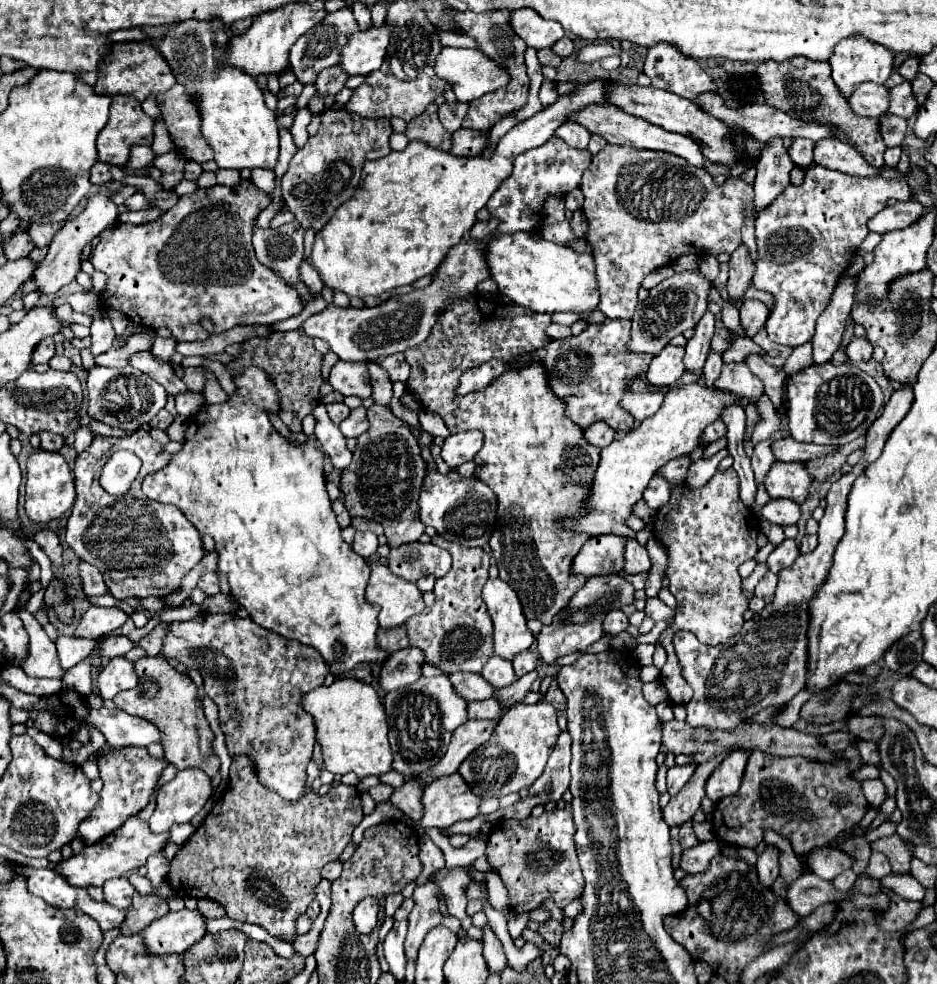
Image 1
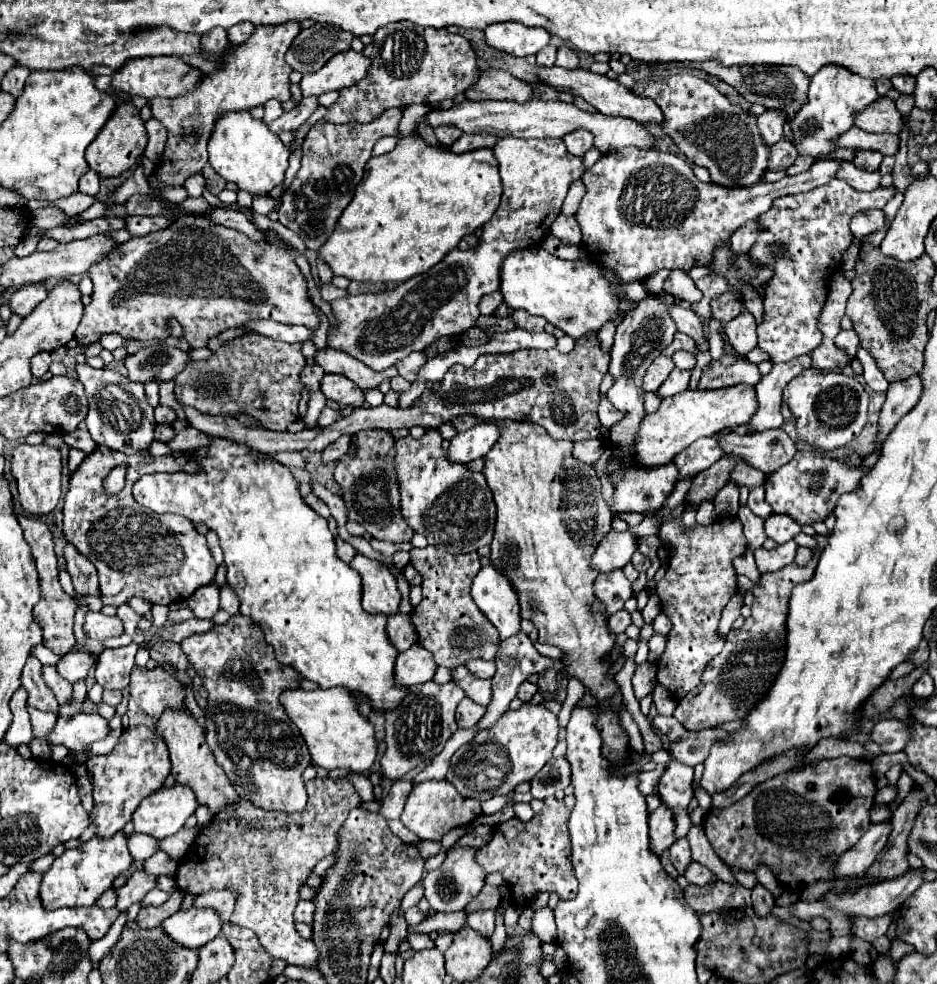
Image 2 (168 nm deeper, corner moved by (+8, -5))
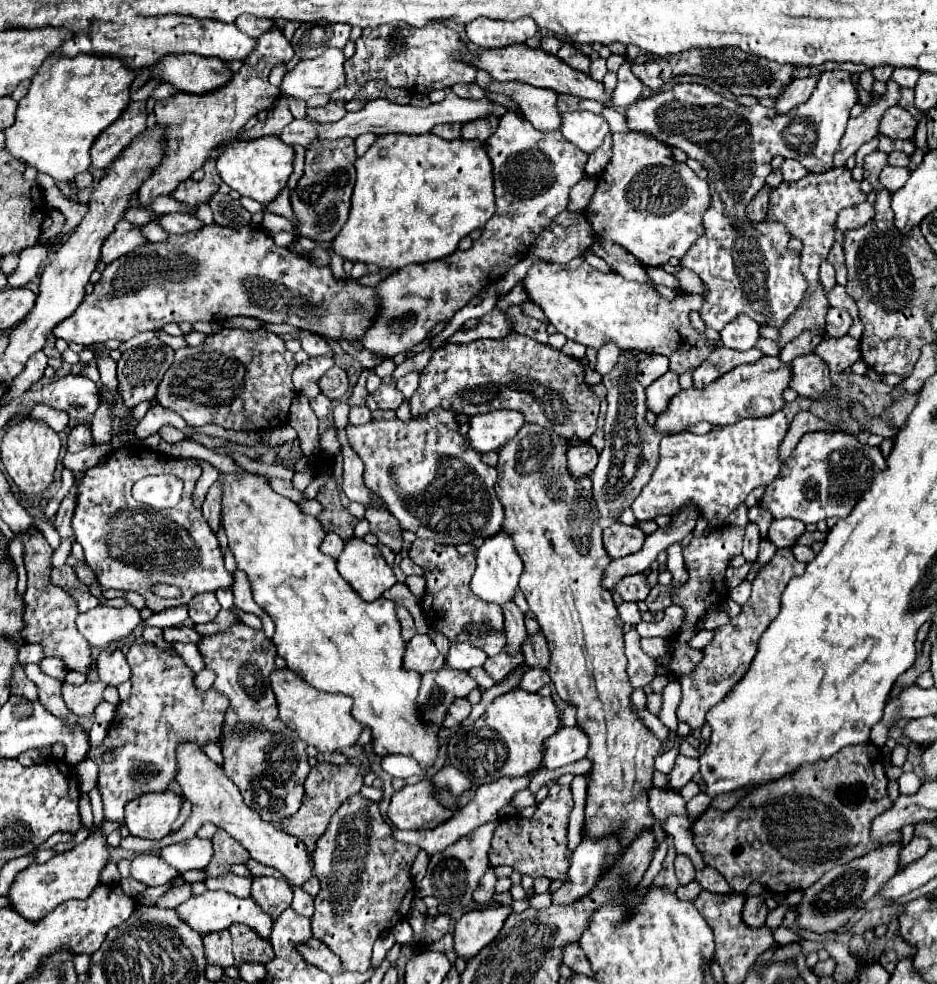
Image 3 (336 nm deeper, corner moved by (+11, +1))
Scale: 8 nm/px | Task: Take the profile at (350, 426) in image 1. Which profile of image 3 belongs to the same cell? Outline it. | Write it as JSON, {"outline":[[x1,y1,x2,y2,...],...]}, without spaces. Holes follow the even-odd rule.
{"outline":[[508,334,506,338,496,340,474,340,470,344,442,344,434,356,430,358,426,370,420,374,420,386,416,394,410,398,410,414,424,416,434,408,444,408,454,414,484,414,492,410,516,410,526,422,540,424,550,428,562,438,578,438,588,440,596,430,596,418,600,410,600,400,592,392,592,388,584,382,584,360,566,356,562,350,554,350,548,344,540,344,524,334]]}

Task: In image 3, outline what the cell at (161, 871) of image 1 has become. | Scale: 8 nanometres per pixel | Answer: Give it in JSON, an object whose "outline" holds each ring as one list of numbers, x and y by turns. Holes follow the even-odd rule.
{"outline":[[190,838,182,844,172,844,160,850,160,858,176,868,180,874,186,870,202,870,212,858,212,842,202,838]]}

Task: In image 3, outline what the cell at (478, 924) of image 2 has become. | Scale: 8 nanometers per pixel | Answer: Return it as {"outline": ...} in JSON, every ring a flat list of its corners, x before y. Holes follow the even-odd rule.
{"outline":[[492,868,488,870,488,874,480,880,480,886,474,894,474,902,480,906,490,906,492,898,494,898,494,884,496,884,496,874,492,872]]}

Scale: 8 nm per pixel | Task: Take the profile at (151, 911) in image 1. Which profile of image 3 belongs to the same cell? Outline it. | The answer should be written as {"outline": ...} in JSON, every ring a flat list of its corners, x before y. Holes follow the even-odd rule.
{"outline":[[182,884,178,888,170,888,162,898,158,898,156,906,158,908,176,908,178,904,186,902,190,898,190,884]]}

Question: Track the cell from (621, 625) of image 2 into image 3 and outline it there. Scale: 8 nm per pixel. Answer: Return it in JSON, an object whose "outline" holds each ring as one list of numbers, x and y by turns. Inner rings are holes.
{"outline":[[622,602,618,606,618,614,620,614,622,622,626,622,626,624,638,624,642,620,640,610,638,610,638,606,634,602]]}

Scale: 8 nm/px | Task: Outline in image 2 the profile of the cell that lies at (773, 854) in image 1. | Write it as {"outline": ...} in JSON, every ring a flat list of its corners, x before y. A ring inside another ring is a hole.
{"outline":[[757,884,751,892,753,892,753,908,755,908,755,914,757,914,757,916,767,916,767,914,771,914,773,904,775,904,771,892,765,890,761,884]]}

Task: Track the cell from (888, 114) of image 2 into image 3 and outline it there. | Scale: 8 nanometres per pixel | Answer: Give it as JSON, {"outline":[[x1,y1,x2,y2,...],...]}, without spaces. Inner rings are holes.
{"outline":[[892,106,884,112,884,116,880,120,880,126,878,126,878,132,888,136,888,138,908,140,916,132,916,120,902,106]]}

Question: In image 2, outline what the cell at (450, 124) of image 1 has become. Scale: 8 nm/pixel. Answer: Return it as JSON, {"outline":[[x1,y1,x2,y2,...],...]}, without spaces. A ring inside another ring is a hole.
{"outline":[[455,126,435,128,435,136,437,136,439,144,443,144,443,146,447,146,447,148,451,148,451,144,453,144,455,140,459,140,461,134,463,134,463,132,459,132,459,128,455,128]]}

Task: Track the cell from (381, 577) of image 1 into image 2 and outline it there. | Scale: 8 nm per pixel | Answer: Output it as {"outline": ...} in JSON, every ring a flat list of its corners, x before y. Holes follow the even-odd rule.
{"outline":[[357,554,349,566,363,578,363,608,369,614,397,614,401,594,397,590,397,578,389,566,363,554]]}

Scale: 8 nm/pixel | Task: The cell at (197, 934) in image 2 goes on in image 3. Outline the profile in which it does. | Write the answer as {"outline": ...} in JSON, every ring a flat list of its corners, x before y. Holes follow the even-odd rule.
{"outline":[[204,892,200,896,192,896,190,900,186,900,184,904,180,904,176,908,176,914,182,922,186,922,192,930,196,930,202,936,224,930,224,928,232,926,234,922,244,922,244,924,252,926,264,940,268,940,270,932,272,932,272,918,268,918,268,914,264,914,252,898,234,898,228,892]]}

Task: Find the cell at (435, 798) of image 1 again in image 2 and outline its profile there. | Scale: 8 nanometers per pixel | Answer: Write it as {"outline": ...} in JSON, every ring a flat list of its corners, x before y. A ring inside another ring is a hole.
{"outline":[[429,780,429,782,421,782,415,784,415,788,411,790,411,794,407,796,403,814,401,814,401,822,405,824,407,830,415,832,421,840,435,840,441,842,441,838,451,830,457,828,459,824,471,822,481,814,481,804,479,800,471,800,471,798,463,798,459,796,459,792,455,792,453,784,447,780]]}

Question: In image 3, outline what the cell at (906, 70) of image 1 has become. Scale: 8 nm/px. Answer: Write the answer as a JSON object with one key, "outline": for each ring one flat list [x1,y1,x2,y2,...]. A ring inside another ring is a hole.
{"outline":[[894,70,892,82,896,82,900,88,914,88,918,76,920,76,920,70]]}

